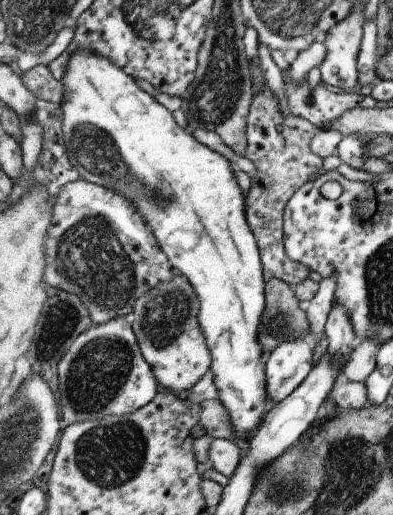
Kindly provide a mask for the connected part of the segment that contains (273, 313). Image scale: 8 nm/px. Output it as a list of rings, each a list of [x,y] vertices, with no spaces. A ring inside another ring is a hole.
[[[279,278],[266,282],[267,305],[260,325],[259,339],[265,357],[274,352],[283,342],[307,338],[310,329],[308,313],[302,308],[303,301],[295,293],[293,286]]]

